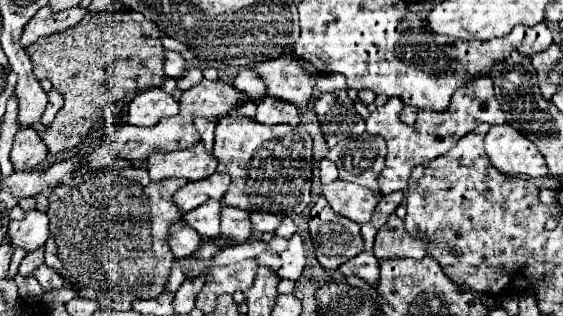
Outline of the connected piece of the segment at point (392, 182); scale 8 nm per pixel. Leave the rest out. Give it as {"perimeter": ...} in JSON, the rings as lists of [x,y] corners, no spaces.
{"perimeter":[[[479,75],[465,79],[465,83],[455,89],[451,95],[451,103],[445,111],[431,111],[431,109],[419,109],[417,119],[413,125],[407,125],[401,121],[401,109],[405,103],[401,99],[391,97],[383,107],[377,107],[369,119],[365,121],[367,131],[371,135],[379,135],[387,143],[387,157],[385,157],[385,167],[377,177],[379,189],[383,195],[393,193],[393,191],[403,191],[407,187],[407,179],[417,165],[425,165],[439,155],[447,153],[455,143],[471,133],[479,123],[491,123],[499,125],[505,123],[505,113],[501,111],[495,93],[493,93],[493,81],[489,75]]]}

